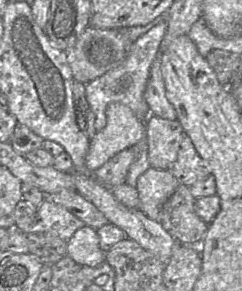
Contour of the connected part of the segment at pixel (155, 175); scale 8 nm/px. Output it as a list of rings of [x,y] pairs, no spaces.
[[[150,166],[137,180],[139,209],[149,219],[157,221],[164,203],[172,196],[179,184],[169,170]]]

